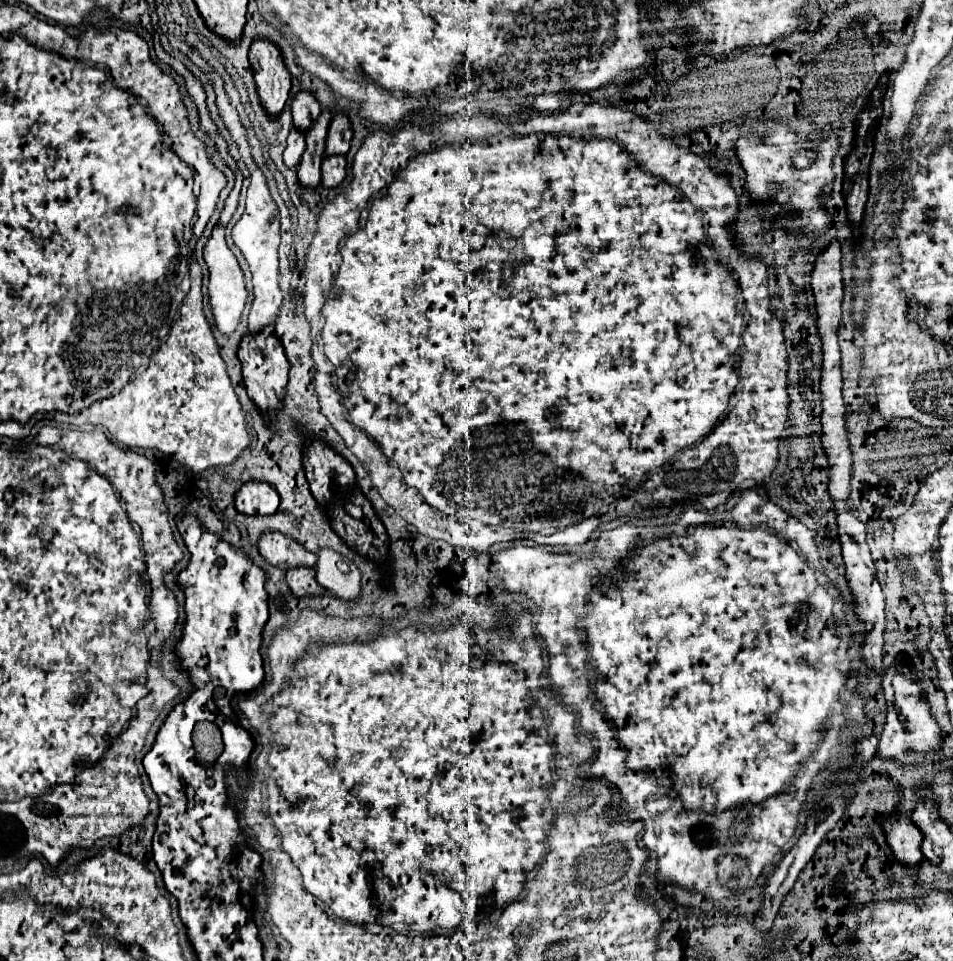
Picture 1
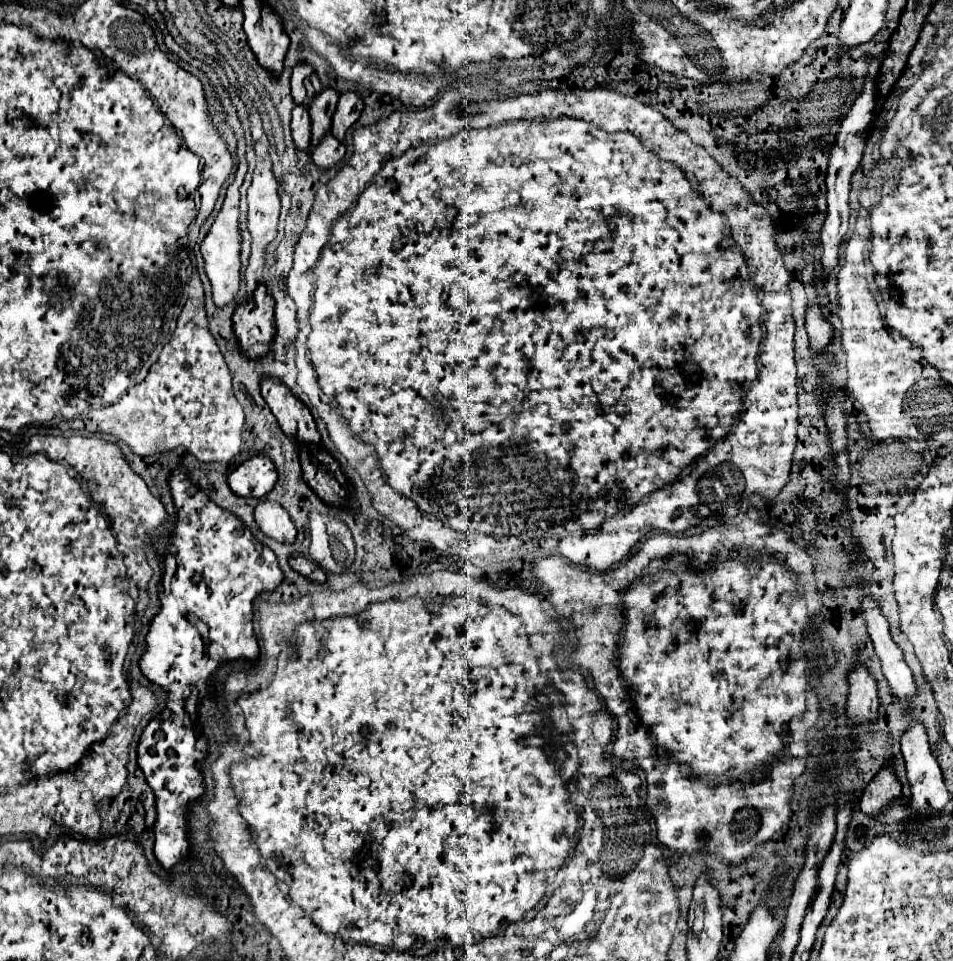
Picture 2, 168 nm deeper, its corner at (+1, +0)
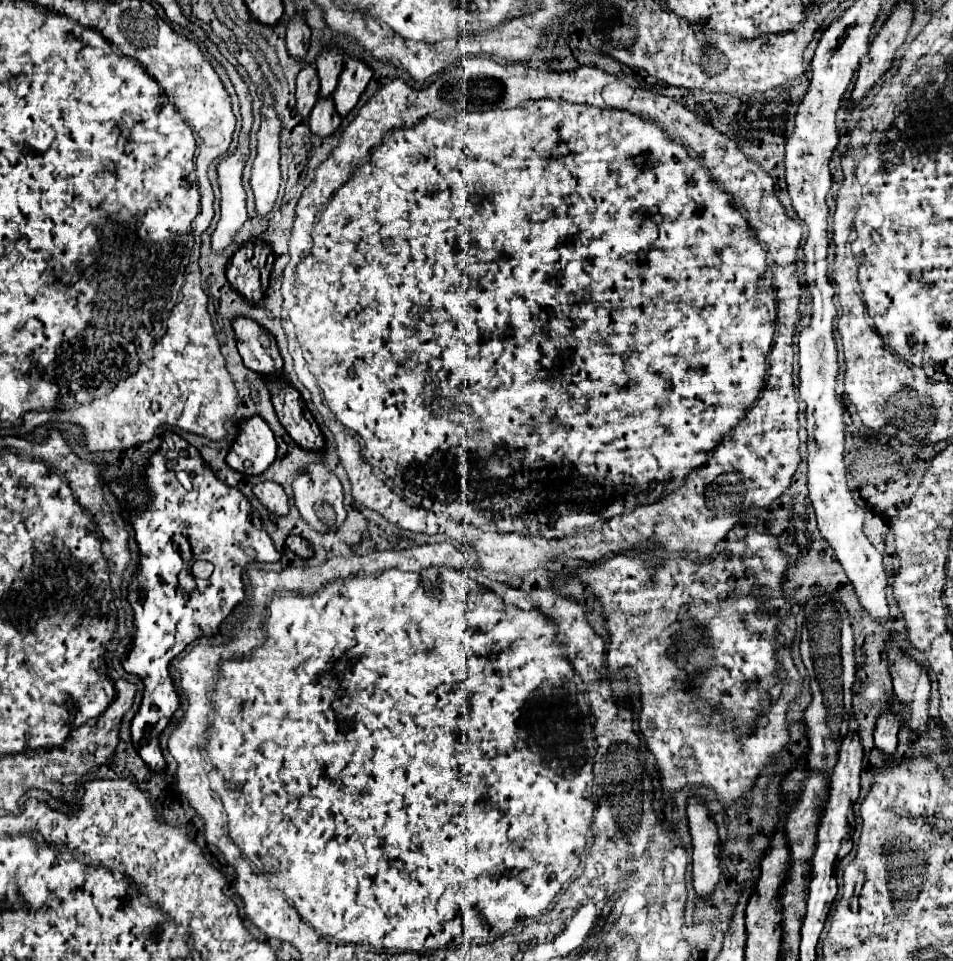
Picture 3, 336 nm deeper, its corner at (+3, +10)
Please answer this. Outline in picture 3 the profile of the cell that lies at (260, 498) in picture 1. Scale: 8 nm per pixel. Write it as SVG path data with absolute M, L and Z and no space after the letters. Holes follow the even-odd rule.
M254 416L240 424L240 434L234 440L226 464L246 476L262 474L276 460L276 440L272 430Z

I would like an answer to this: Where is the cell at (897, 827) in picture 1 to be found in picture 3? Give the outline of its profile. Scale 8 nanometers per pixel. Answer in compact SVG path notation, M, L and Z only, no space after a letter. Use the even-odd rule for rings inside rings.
M884 714L876 722L874 744L888 758L896 754L896 746L898 746L896 734L898 734L898 728L900 728L900 718L898 716L892 716L892 714Z

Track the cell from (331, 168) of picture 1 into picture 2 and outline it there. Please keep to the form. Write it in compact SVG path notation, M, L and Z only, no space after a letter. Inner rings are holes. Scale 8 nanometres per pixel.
M330 132L324 134L324 138L312 148L312 160L320 166L320 168L332 168L334 164L338 164L344 156L346 148L340 140L336 140Z

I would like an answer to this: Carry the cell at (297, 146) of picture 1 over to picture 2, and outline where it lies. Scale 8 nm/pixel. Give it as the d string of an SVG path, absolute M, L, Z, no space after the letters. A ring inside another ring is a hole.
M296 104L292 110L292 138L300 150L306 150L310 146L310 136L312 128L310 128L308 106Z

